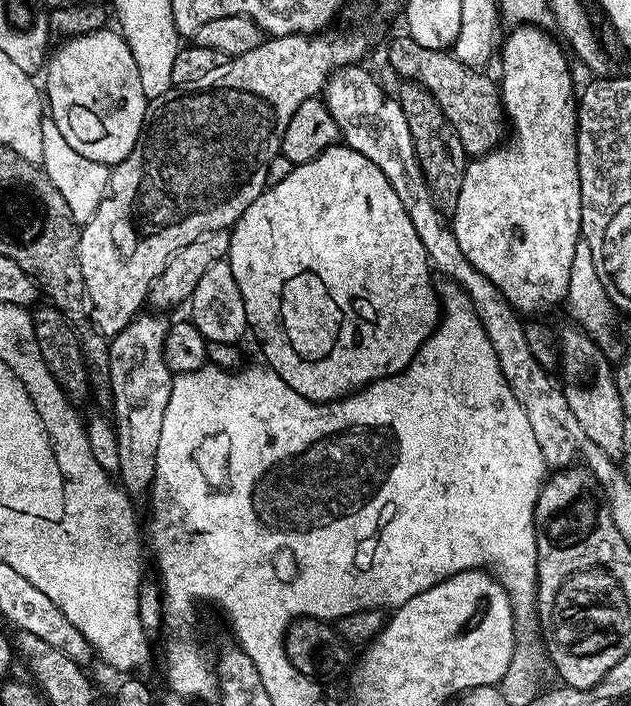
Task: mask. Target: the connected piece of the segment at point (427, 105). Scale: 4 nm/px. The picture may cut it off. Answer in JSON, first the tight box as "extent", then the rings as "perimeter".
{"extent":[394,82,466,214],"perimeter":[[[415,82],[401,83],[401,88],[394,92],[402,106],[402,114],[406,116],[406,126],[410,128],[410,138],[414,140],[416,157],[426,178],[426,186],[436,207],[444,214],[450,214],[458,202],[458,190],[462,186],[466,157],[464,147],[458,142],[458,136],[446,122],[442,108],[434,102],[434,96]]]}

